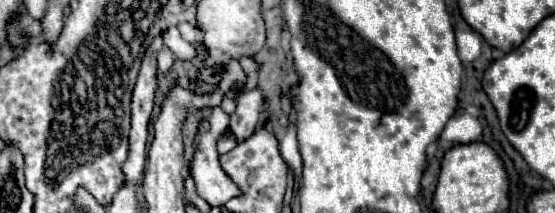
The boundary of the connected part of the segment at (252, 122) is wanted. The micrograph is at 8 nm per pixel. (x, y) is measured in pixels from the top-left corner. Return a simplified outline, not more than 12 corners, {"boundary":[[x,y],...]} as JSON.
{"boundary":[[258,88],[238,98],[230,130],[238,142],[254,134],[264,98]]}

